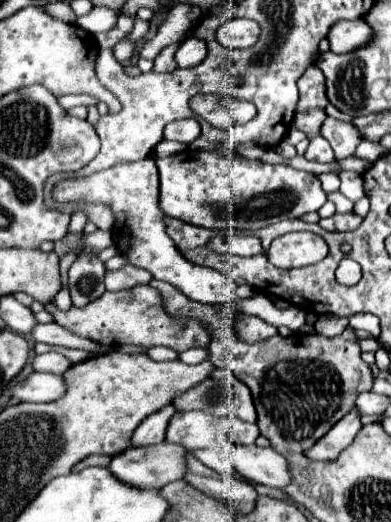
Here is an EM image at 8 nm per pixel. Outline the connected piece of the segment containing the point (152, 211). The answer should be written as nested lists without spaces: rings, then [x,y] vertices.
[[[146,157],[132,163],[120,163],[108,169],[102,169],[98,173],[92,173],[82,179],[64,179],[54,185],[52,197],[56,203],[102,203],[108,205],[114,213],[114,227],[112,237],[118,247],[118,251],[128,259],[130,265],[146,269],[154,279],[166,281],[180,289],[186,297],[198,303],[208,305],[230,305],[234,303],[236,309],[240,309],[246,315],[256,315],[264,321],[270,321],[276,327],[290,327],[294,333],[304,325],[304,311],[296,305],[290,309],[278,309],[266,297],[264,293],[256,291],[252,297],[242,299],[236,295],[236,285],[232,279],[224,277],[222,273],[216,273],[214,269],[200,267],[196,263],[190,263],[186,257],[180,255],[174,241],[166,233],[164,225],[164,211],[160,209],[160,181],[158,181],[158,169],[154,157]]]

